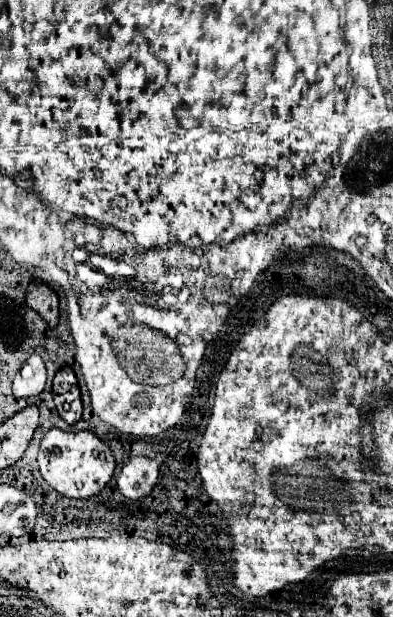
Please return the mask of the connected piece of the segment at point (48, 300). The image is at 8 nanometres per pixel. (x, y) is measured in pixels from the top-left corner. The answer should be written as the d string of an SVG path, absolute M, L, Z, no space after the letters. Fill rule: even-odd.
M33 280L27 288L27 306L31 306L41 318L55 328L59 322L59 298L57 294L43 284L41 280Z

